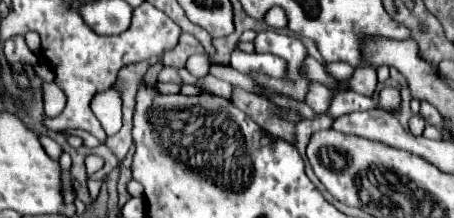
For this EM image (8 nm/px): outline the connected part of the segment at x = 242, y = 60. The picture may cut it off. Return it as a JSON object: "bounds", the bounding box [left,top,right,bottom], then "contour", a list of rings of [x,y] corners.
{"bounds":[230,45,286,79],"contour":[[[238,45],[234,47],[232,55],[230,55],[230,65],[232,69],[240,71],[240,73],[266,73],[274,79],[284,79],[286,77],[286,61],[282,61],[282,57],[278,55],[270,55],[270,53],[244,53],[238,49]]]}

